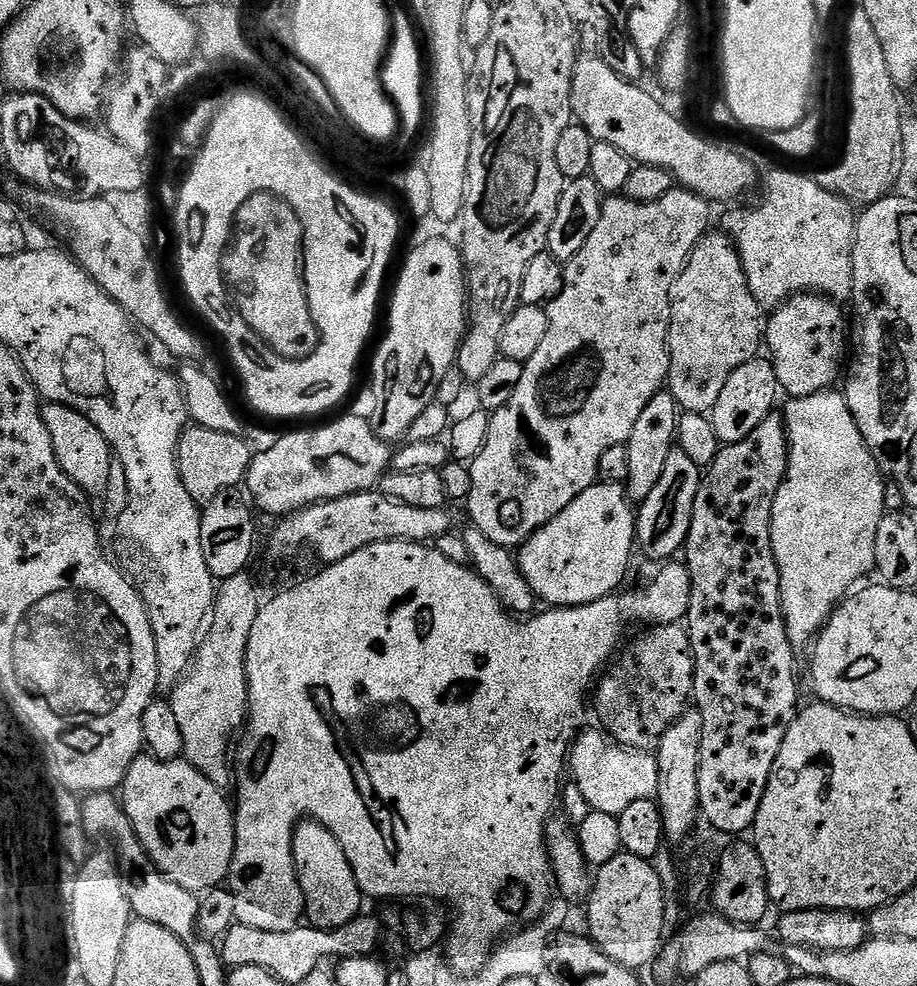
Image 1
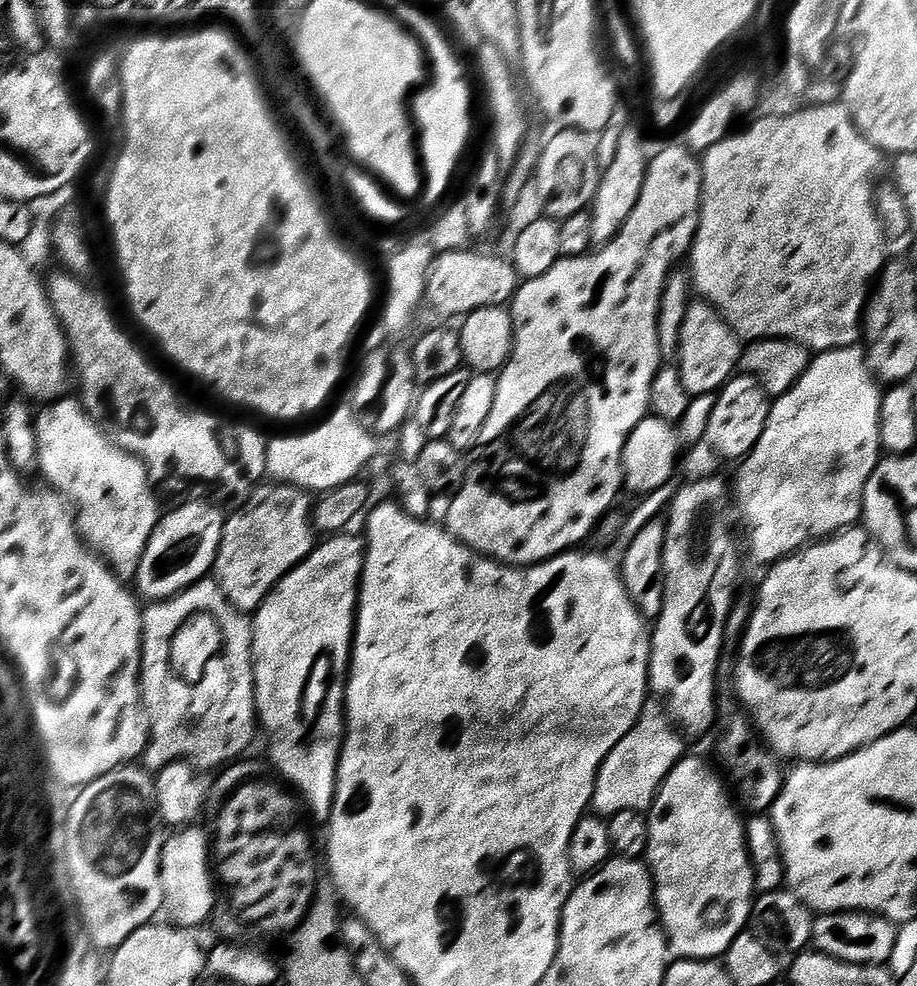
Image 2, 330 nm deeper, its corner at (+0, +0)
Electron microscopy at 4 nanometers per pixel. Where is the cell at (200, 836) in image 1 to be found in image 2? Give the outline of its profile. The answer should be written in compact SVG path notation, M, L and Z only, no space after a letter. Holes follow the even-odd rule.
M184 826L167 837L164 841L164 849L160 855L160 873L162 874L162 890L164 891L164 908L169 912L171 923L175 927L185 930L197 930L204 923L212 920L212 912L216 908L218 899L217 889L212 889L214 884L214 868L208 865L210 860L210 836L200 829L200 826Z

